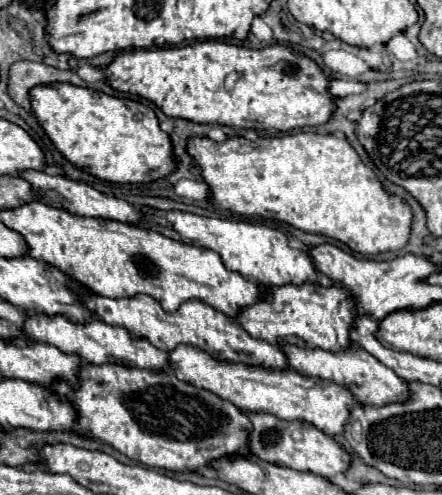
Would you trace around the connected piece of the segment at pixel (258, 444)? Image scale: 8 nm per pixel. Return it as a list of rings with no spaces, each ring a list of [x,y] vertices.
[[[242,411],[242,413],[252,423],[252,429],[248,431],[250,455],[254,455],[262,461],[268,461],[268,463],[296,469],[296,471],[310,471],[324,479],[332,479],[334,475],[344,473],[348,469],[350,453],[340,449],[340,445],[332,437],[324,435],[320,429],[312,427],[310,423],[286,421],[286,419],[280,419],[270,413],[254,413],[254,411]]]

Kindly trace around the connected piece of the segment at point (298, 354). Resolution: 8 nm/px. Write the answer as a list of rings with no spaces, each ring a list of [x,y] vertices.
[[[284,347],[284,351],[288,351],[288,363],[292,363],[294,371],[300,371],[300,375],[312,375],[340,383],[342,387],[348,387],[348,391],[352,391],[352,395],[356,395],[356,399],[360,399],[364,405],[380,407],[392,401],[404,401],[408,397],[408,383],[364,349],[348,347],[348,351],[332,353],[324,349],[308,351],[308,347]]]

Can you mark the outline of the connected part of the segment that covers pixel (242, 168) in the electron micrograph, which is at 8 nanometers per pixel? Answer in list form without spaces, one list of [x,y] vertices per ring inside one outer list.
[[[300,131],[282,137],[260,137],[256,141],[228,137],[224,143],[212,141],[208,137],[190,137],[186,151],[200,167],[202,181],[210,187],[210,201],[216,209],[284,221],[306,233],[338,239],[360,255],[402,249],[410,237],[410,207],[404,205],[398,197],[394,197],[392,203],[392,199],[382,191],[378,177],[360,161],[358,153],[348,145],[348,141],[336,135]]]

